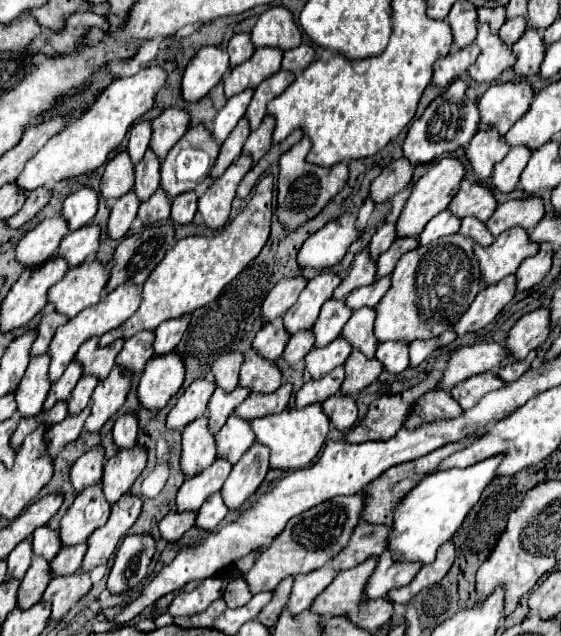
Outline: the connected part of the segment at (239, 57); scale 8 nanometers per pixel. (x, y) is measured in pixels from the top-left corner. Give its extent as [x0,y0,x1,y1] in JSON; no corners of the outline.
[227,33,255,67]

